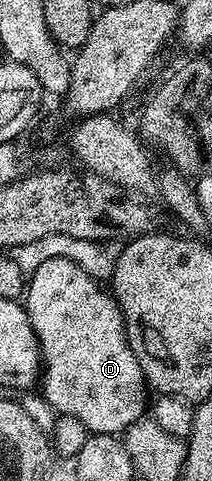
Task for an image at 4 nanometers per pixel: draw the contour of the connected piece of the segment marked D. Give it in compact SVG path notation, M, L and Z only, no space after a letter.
M52 258L29 275L24 305L38 338L42 397L49 400L51 408L58 414L76 416L76 420L82 421L91 434L118 436L143 417L148 383L126 339L121 308L113 293L106 291L105 294L98 286L101 285L70 258Z

